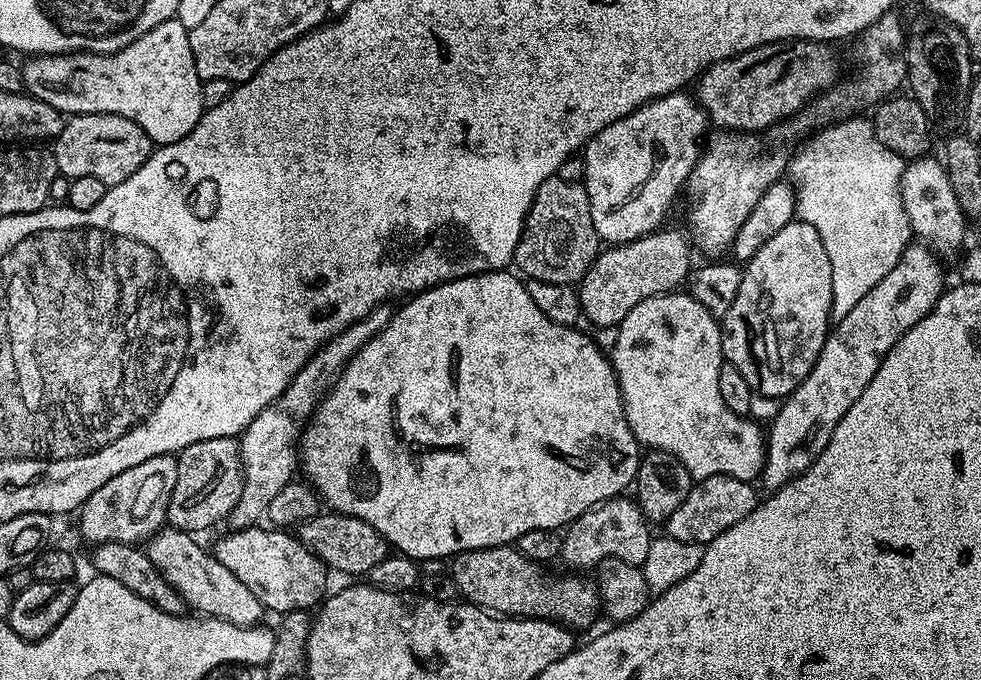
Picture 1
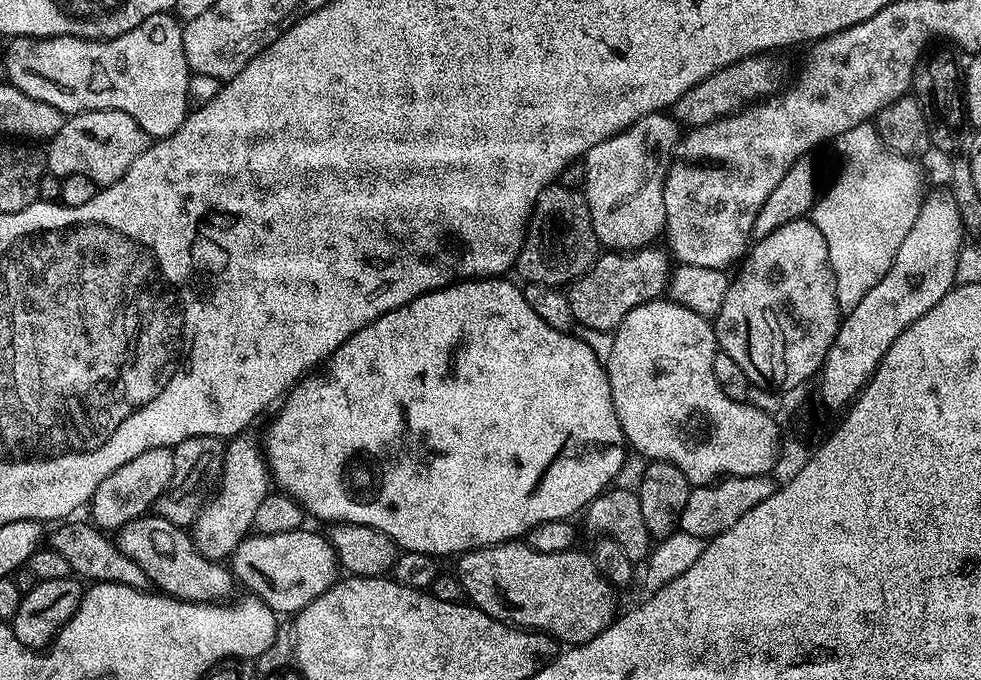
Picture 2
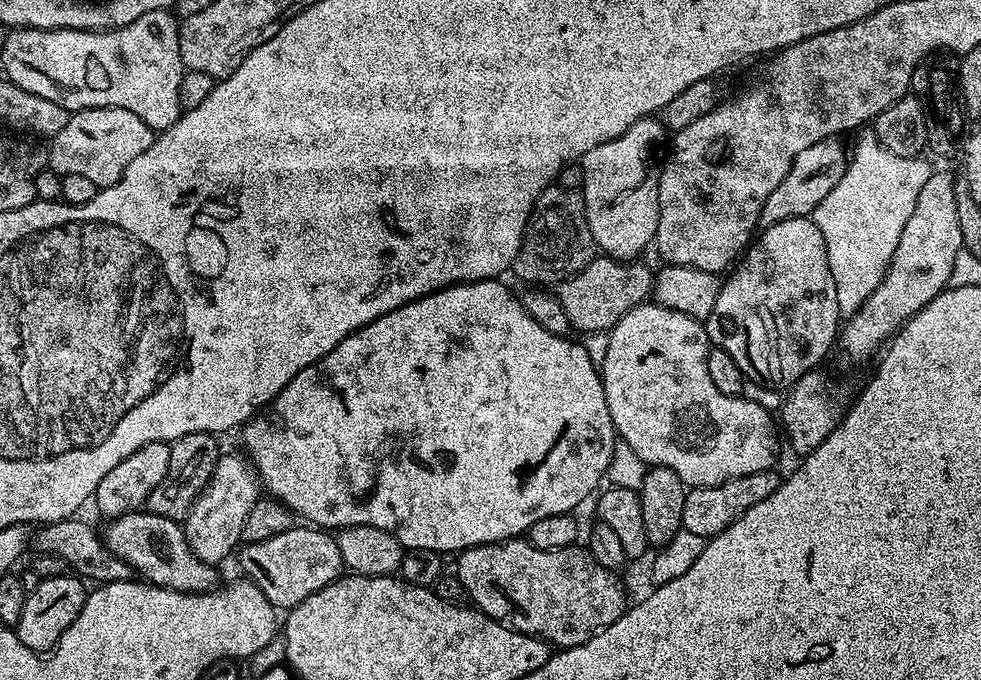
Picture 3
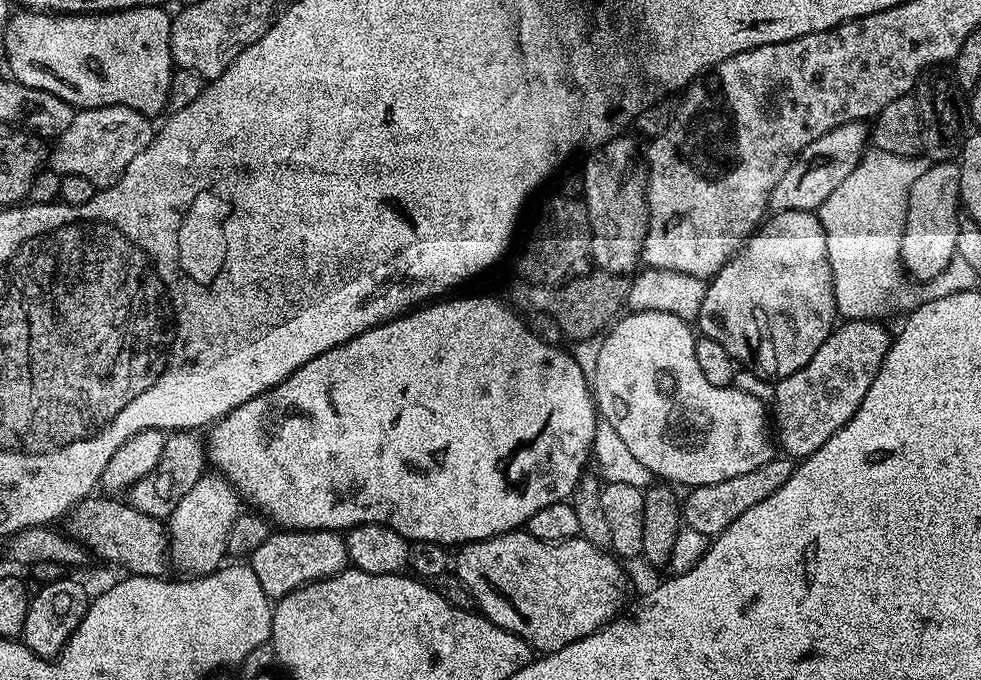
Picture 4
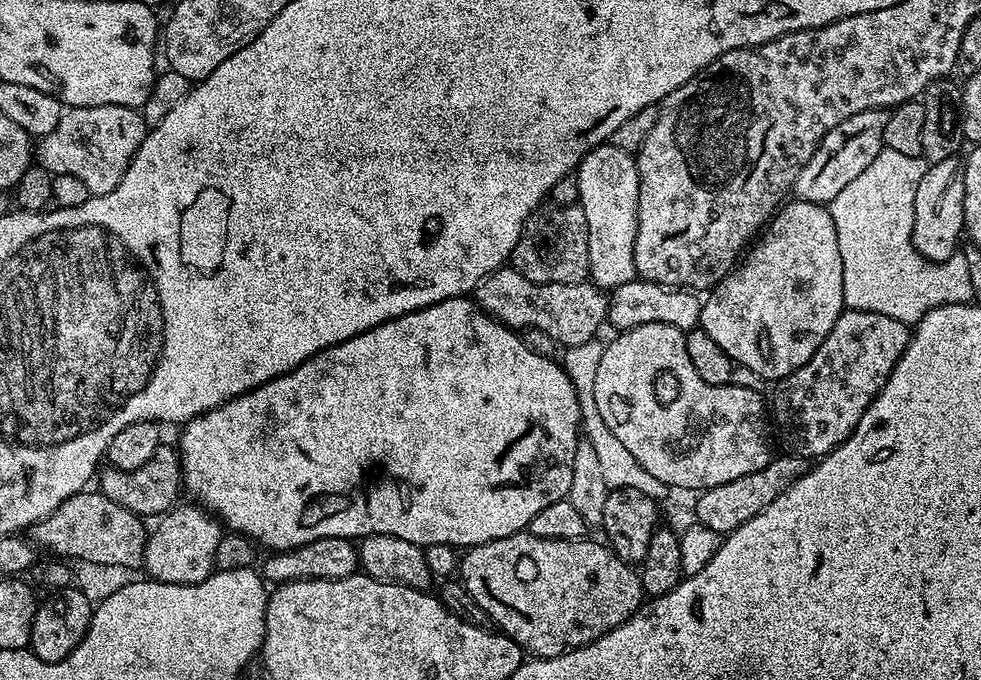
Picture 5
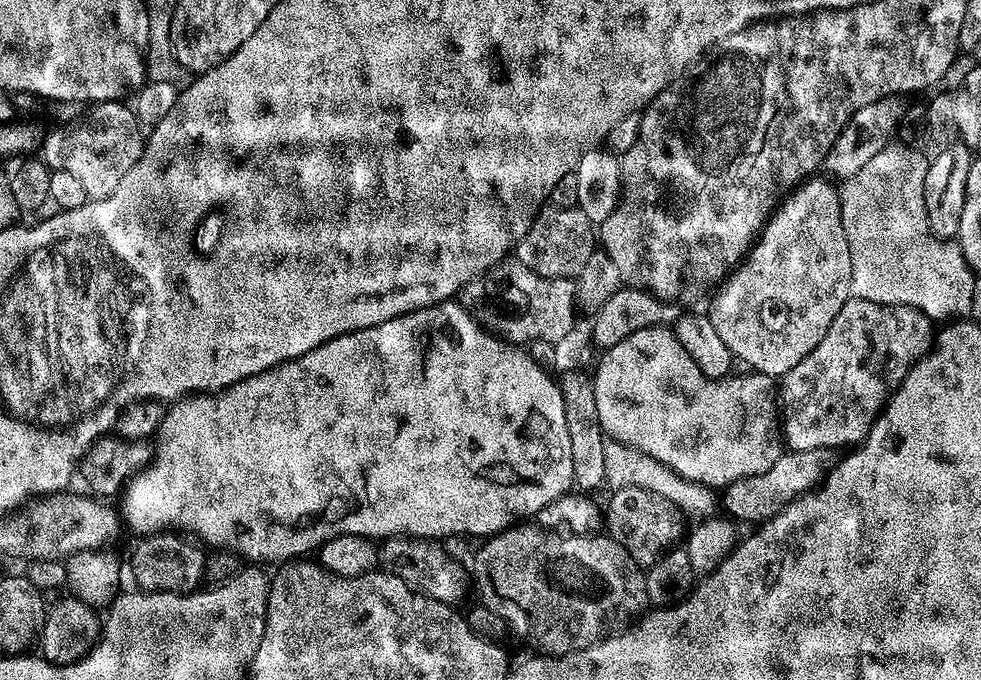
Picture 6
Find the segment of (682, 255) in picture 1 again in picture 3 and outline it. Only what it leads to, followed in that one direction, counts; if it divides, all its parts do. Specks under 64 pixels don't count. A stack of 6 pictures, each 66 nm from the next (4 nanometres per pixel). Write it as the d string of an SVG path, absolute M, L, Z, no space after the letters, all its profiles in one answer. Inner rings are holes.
M597 255L576 276L561 280L558 285L558 299L566 318L573 329L580 332L607 333L618 321L638 304L651 297L654 283L653 269L641 262L614 260L611 256Z

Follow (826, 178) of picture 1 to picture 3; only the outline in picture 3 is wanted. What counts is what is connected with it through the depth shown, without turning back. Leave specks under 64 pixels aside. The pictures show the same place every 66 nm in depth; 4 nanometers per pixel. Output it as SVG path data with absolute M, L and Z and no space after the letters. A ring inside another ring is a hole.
M868 130L864 134L853 148L851 145L848 169L842 174L838 186L834 186L834 190L830 190L830 194L818 202L811 215L818 230L822 230L822 238L826 242L830 270L834 274L834 290L838 290L838 310L844 318L852 316L862 306L862 302L874 294L888 273L898 238L902 238L902 230L906 226L906 218L914 214L914 202L926 178L930 178L934 171L933 165L928 165L924 158L902 158L898 154L890 154L890 150L886 150L886 146L876 140L875 131Z

